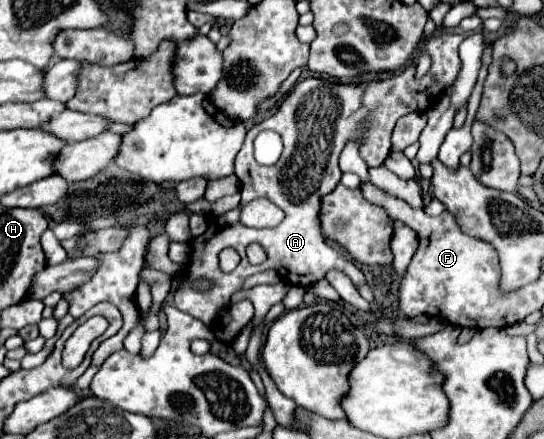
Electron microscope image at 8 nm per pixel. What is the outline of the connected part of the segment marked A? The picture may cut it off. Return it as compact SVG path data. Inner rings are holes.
M455 32L429 36L421 44L419 54L425 52L431 54L433 66L421 80L415 78L415 66L409 66L383 82L371 82L371 84L357 84L357 86L333 84L319 78L307 78L303 82L297 82L297 86L293 88L293 92L289 92L289 96L279 106L279 110L271 118L263 120L261 124L253 126L247 132L245 146L237 154L237 176L241 180L241 204L235 210L223 214L221 218L223 224L219 224L217 234L211 236L207 242L203 242L201 250L191 250L191 262L187 268L189 274L185 274L185 282L181 284L181 290L175 294L175 308L191 314L193 318L205 324L211 324L217 312L231 300L231 296L237 290L243 288L243 282L251 274L269 268L277 270L283 282L303 286L303 288L309 288L311 284L323 280L325 274L333 268L345 272L355 286L365 284L367 280L363 272L355 266L355 262L349 260L337 244L327 244L327 238L323 236L321 222L319 222L321 196L329 194L339 184L339 164L337 164L339 152L343 150L345 142L349 142L351 138L361 138L361 148L365 148L367 166L373 168L385 162L385 158L389 156L389 148L391 148L389 138L395 122L403 114L427 110L429 102L433 104L435 98L447 86L453 84L453 78L457 78L457 70L461 68L457 50L463 40L465 34L455 34ZM265 128L279 132L285 144L285 152L275 166L259 166L251 154L255 136ZM257 196L269 198L285 212L285 220L277 228L257 230L257 228L247 228L239 222L241 208L247 202L255 200ZM251 242L259 242L267 250L267 260L261 266L251 266L245 260L245 248ZM227 246L235 248L241 256L241 264L233 272L221 272L219 264L215 264L219 252ZM197 278L215 280L215 286L207 292L201 292L193 286Z

